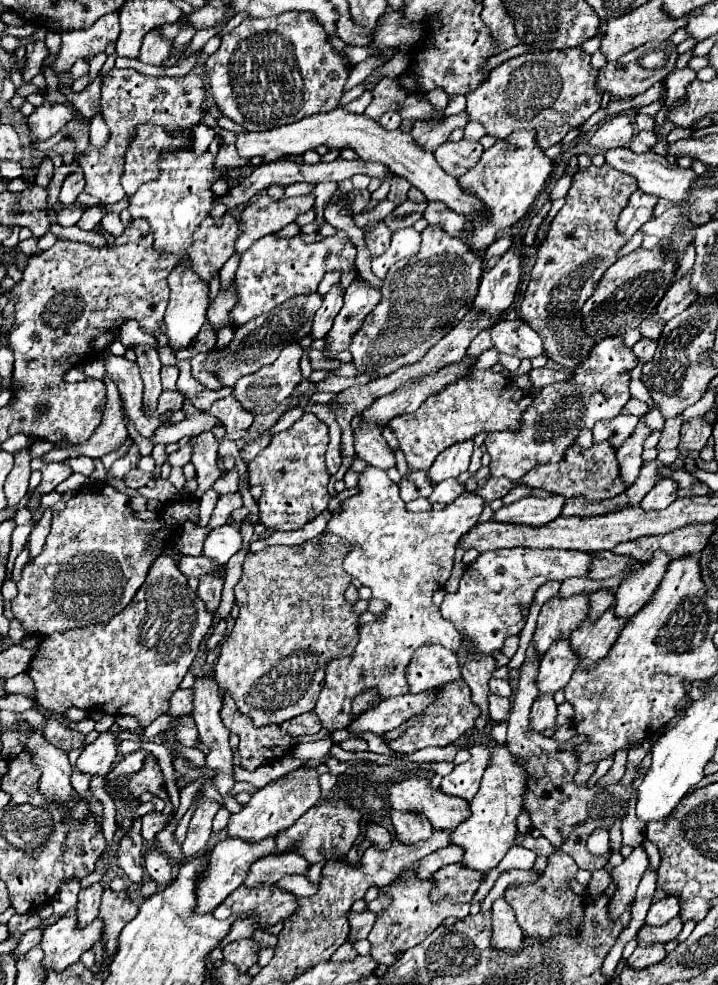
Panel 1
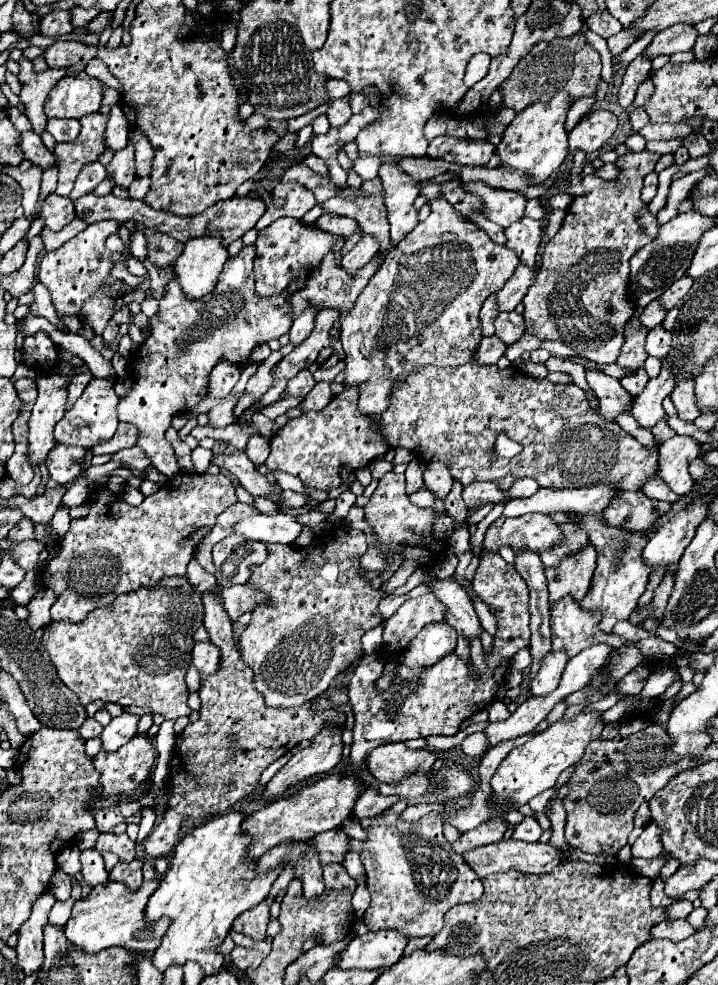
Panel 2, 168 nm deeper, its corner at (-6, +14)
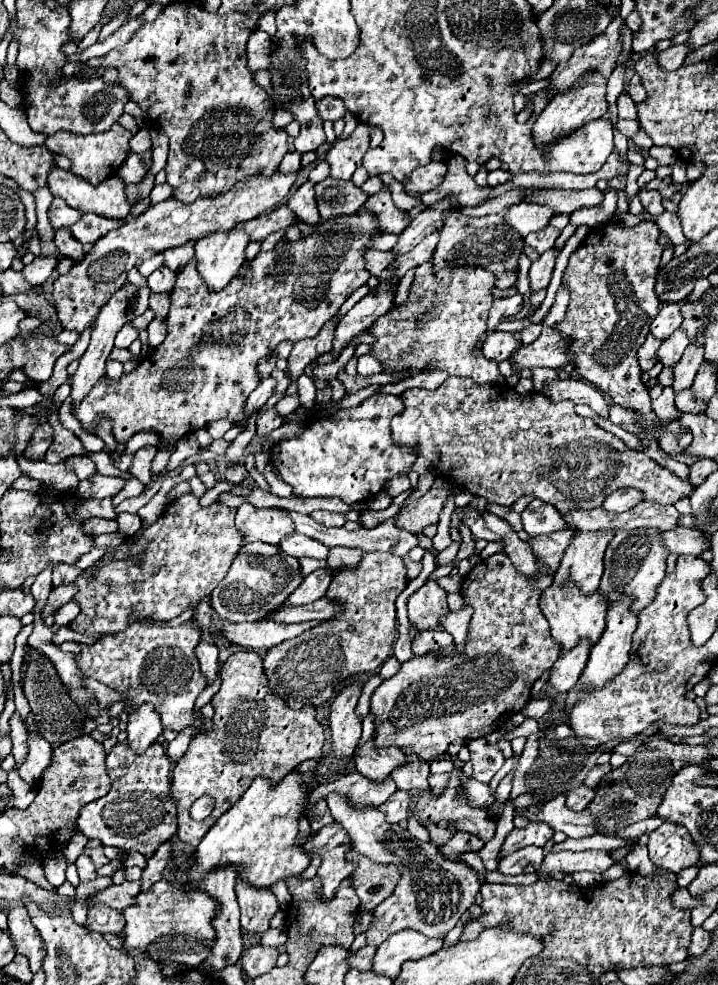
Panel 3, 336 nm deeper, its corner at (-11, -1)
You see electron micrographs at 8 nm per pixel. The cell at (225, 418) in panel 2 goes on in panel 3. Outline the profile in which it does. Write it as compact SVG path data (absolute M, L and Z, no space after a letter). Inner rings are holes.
M272 377L262 379L260 385L256 387L256 391L250 395L250 399L248 399L248 403L246 403L246 413L258 411L258 409L260 409L260 407L270 399L270 397L272 397L274 389L276 389L276 381L274 381Z

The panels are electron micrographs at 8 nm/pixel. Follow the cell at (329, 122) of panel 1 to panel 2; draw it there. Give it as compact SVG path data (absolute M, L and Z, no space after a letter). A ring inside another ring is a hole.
M457 180L465 192L481 198L483 204L483 214L493 220L495 224L507 228L509 224L517 222L523 218L525 202L527 198L515 190L501 190L501 188L491 188L485 182L463 182Z

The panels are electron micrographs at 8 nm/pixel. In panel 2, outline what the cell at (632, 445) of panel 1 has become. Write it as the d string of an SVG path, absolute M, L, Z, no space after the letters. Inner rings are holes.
M663 364L661 374L657 378L651 378L649 384L645 386L645 390L635 396L635 402L631 406L631 414L633 418L639 422L641 428L653 428L661 418L665 418L665 410L663 410L663 398L669 396L675 388L675 380L671 374L671 368L667 364Z

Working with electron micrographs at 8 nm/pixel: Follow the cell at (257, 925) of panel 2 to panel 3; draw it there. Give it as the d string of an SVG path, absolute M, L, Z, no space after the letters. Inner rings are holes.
M236 877L236 895L240 897L240 923L246 933L264 933L270 925L270 919L278 911L278 899L270 889L260 889Z

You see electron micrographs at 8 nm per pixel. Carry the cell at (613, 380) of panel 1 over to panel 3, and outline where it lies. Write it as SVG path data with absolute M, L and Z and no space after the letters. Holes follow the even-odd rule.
M648 333L646 343L638 349L638 363L640 363L642 371L648 371L658 363L658 357L656 357L658 347L660 347L660 339L656 339L652 333Z

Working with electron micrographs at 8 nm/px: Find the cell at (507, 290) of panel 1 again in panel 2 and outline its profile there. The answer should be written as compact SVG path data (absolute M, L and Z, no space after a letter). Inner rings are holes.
M523 218L505 230L505 236L507 236L505 246L517 254L519 264L523 266L535 264L541 236L543 236L543 226L545 226L543 220Z

